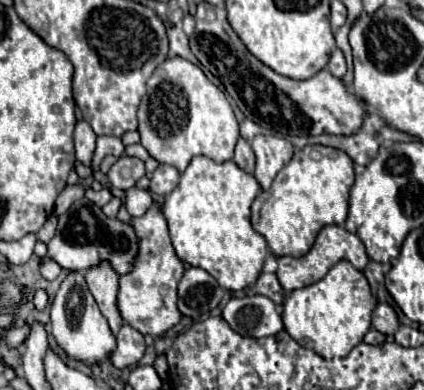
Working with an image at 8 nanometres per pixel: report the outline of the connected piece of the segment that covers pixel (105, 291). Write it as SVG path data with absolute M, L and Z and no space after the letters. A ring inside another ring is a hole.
M100 261L96 267L90 267L84 273L84 279L88 283L90 293L94 295L102 315L108 319L110 329L118 331L124 321L120 317L120 311L116 307L116 293L118 293L118 273L112 269L108 261Z

